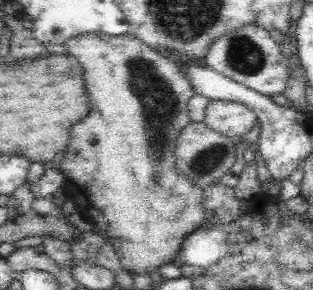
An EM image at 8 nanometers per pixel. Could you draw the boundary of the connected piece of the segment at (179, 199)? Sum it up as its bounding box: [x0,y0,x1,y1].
[50,33,205,273]

